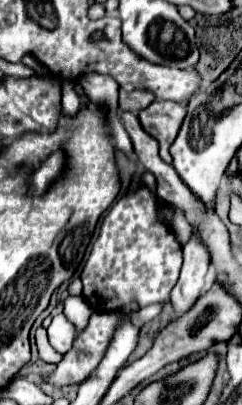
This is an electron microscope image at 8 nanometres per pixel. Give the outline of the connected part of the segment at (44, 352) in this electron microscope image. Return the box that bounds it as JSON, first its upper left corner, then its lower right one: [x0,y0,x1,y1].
[36,328,62,364]

